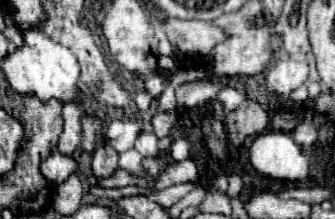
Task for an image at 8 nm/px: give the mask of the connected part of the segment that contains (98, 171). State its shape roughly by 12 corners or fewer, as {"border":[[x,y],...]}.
{"border":[[101,144],[93,153],[91,168],[96,178],[119,170],[119,152]]}

